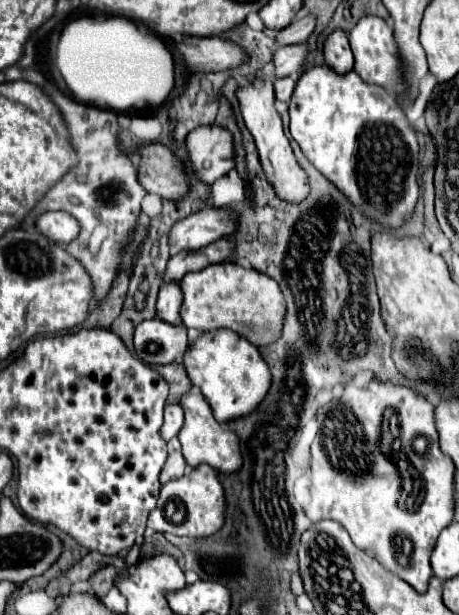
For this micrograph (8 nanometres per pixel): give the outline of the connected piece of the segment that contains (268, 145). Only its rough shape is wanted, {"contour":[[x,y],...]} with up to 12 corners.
{"contour":[[273,83],[237,91],[245,125],[275,195],[301,203],[307,173],[295,161]]}

